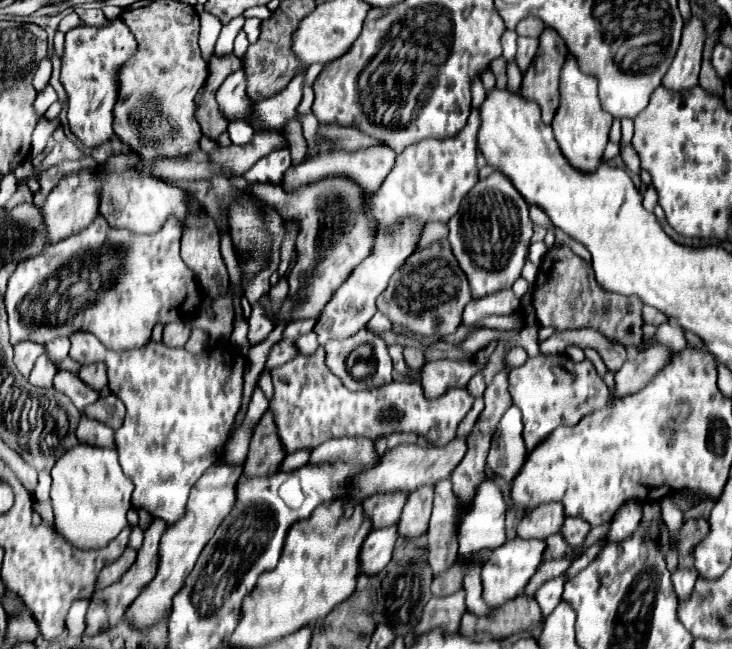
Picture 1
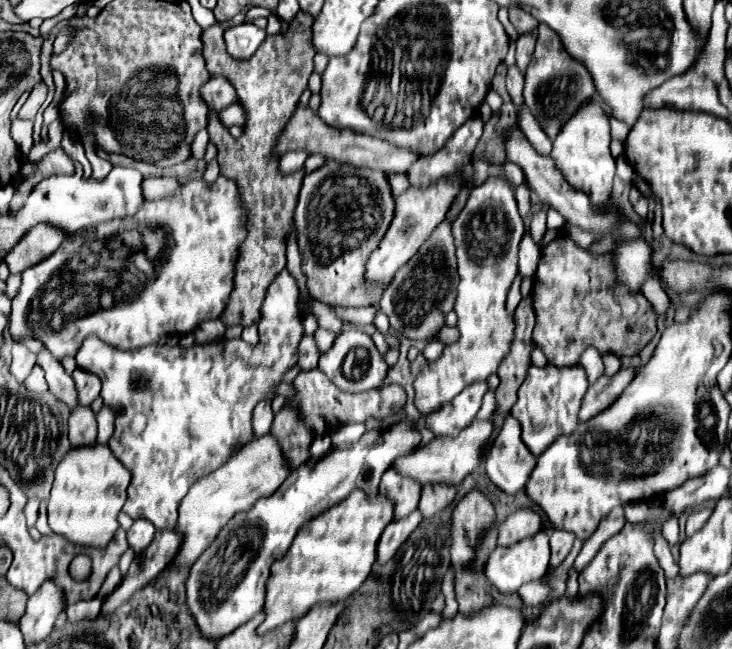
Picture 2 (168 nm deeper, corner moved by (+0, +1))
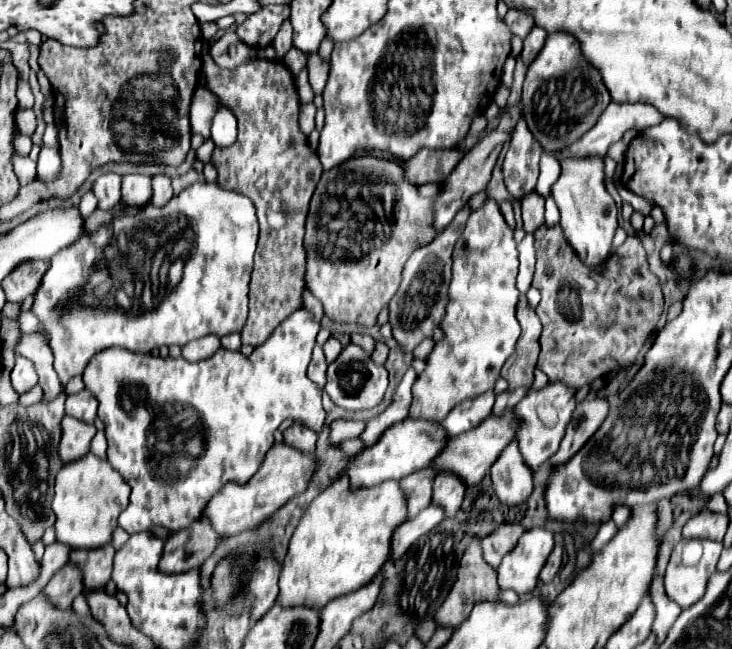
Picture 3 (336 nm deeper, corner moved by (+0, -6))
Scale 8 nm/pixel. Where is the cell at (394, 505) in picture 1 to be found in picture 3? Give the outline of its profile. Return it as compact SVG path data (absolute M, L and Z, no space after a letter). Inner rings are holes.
M418 470L416 474L410 474L408 478L400 480L400 486L408 494L408 516L416 516L420 510L424 510L432 502L432 478L436 470Z

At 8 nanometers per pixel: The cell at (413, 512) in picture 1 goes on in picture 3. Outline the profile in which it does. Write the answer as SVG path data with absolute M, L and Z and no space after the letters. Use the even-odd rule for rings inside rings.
M446 470L436 472L432 500L444 508L446 518L452 518L460 510L464 492L466 492L466 486L456 472L446 472Z

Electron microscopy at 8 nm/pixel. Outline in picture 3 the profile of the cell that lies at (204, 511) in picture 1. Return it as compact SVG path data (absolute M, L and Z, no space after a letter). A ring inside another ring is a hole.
M274 444L264 458L264 466L260 466L260 470L246 484L228 482L228 486L224 486L224 490L220 490L216 498L212 498L204 514L210 516L216 532L220 532L226 538L236 536L244 530L254 530L260 522L272 518L294 496L306 492L316 466L318 466L318 456L314 452L306 454L294 450L288 444Z

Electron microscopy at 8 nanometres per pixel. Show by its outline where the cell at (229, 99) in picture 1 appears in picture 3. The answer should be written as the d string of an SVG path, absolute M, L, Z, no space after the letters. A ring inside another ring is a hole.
M196 88L190 102L190 128L192 134L210 138L210 124L216 114L216 96L206 88Z

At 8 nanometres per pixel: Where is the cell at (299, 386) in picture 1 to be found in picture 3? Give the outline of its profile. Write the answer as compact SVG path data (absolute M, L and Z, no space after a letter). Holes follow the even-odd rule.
M488 390L468 402L460 402L460 406L456 406L456 410L452 410L452 414L448 414L448 418L442 422L450 438L476 428L492 412L494 396L494 390Z

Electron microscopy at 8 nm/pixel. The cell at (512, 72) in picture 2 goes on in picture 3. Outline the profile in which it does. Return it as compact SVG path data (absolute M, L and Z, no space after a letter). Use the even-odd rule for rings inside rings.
M520 120L504 158L504 184L512 200L522 200L526 194L534 192L540 174L540 154L540 144L532 138L526 122Z

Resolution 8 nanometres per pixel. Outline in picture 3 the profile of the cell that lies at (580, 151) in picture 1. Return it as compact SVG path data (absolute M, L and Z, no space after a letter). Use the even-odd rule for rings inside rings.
M580 158L562 162L562 174L552 186L552 198L556 200L562 220L560 226L574 248L576 256L592 270L602 272L604 264L612 256L612 238L618 228L618 210L612 196L604 188L604 162L602 158Z

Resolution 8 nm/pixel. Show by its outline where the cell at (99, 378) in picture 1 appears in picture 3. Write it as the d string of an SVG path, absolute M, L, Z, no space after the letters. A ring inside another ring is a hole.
M82 390L78 394L70 394L66 398L66 414L74 416L86 424L94 424L96 408L98 408L98 402L88 390Z

